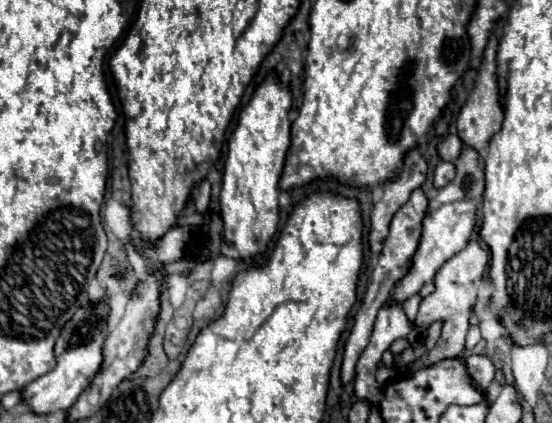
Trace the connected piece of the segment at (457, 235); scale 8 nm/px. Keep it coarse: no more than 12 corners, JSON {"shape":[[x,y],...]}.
{"shape":[[464,145],[456,177],[428,205],[402,303],[468,245],[484,195],[482,155]]}

